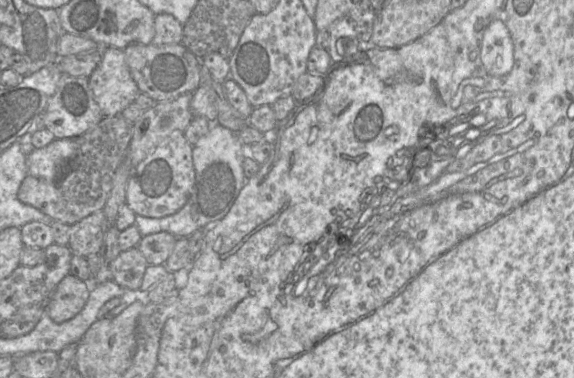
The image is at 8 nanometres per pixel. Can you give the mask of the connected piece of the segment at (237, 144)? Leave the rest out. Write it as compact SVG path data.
M214 123L208 134L200 138L193 147L192 159L196 173L196 181L188 201L176 213L161 218L136 215L135 225L141 236L144 237L148 234L166 231L177 238L187 238L196 230L213 225L223 219L246 182L242 167L242 162L245 156L251 157L250 146L243 146L236 133L226 127Z

